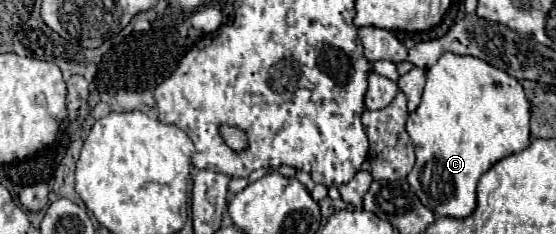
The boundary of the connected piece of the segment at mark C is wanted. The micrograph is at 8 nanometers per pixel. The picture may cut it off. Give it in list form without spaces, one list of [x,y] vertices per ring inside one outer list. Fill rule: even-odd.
[[[445,53],[439,61],[427,69],[427,83],[423,89],[421,103],[415,113],[407,119],[407,133],[415,145],[417,161],[407,175],[409,185],[425,207],[441,217],[469,217],[477,207],[475,187],[479,177],[495,165],[499,159],[523,151],[531,143],[529,135],[529,101],[517,79],[501,69],[477,59]]]

